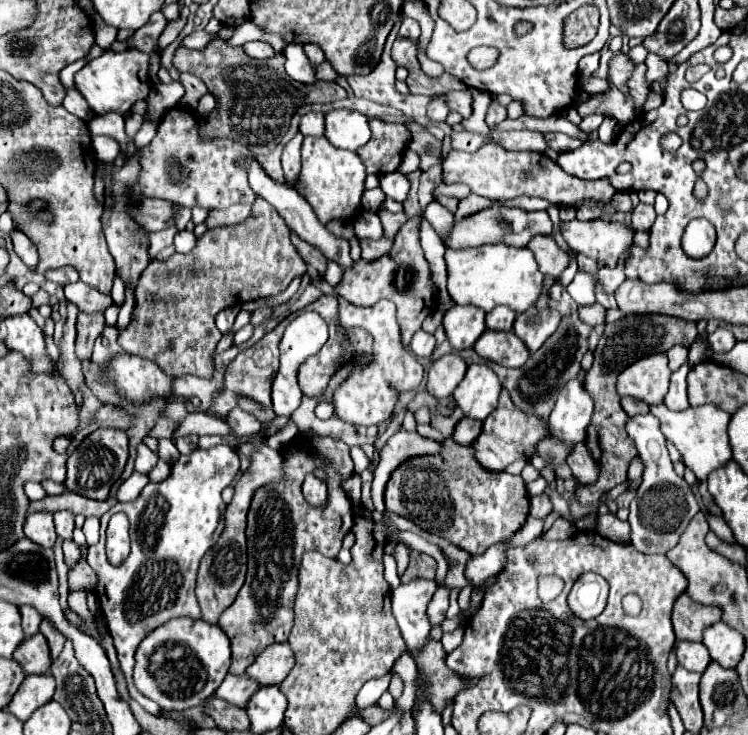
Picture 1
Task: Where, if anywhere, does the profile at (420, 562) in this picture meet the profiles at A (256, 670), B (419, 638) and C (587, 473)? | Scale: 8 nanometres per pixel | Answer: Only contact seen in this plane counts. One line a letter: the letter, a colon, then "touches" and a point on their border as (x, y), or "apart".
A: apart
B: touches (417, 577)
C: apart

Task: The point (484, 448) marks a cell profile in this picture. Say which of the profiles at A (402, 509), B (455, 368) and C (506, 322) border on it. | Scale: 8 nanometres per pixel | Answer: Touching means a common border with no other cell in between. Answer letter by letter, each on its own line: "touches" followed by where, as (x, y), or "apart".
A: touches (481, 465)
B: apart
C: apart

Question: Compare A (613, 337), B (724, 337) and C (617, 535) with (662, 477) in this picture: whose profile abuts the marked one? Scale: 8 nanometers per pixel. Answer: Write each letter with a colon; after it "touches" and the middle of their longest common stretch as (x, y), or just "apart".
A: touches (629, 437)
B: apart
C: touches (630, 530)

